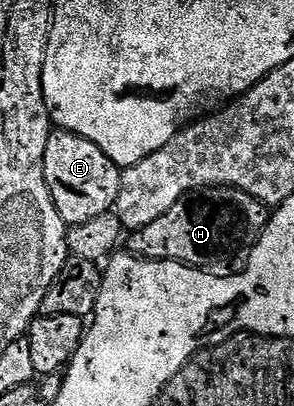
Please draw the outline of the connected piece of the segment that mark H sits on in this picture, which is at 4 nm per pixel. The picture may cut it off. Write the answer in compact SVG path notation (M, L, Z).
M199 188L197 192L189 192L180 198L180 202L176 202L172 210L160 214L156 222L148 222L148 226L131 231L128 236L129 251L144 260L175 260L189 264L191 268L210 270L215 267L213 264L218 264L221 260L230 260L233 256L249 257L250 251L264 234L271 215L267 204L252 198L252 194L239 188Z

